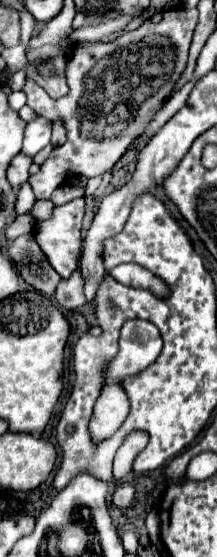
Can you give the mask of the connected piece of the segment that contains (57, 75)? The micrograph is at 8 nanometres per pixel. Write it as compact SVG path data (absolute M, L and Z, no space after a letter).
M70 38L62 40L60 44L60 50L54 58L48 58L48 60L34 60L26 66L26 76L32 78L38 86L42 86L50 98L62 98L66 92L68 92L68 84L66 84L66 62L68 62L68 56L74 48L74 42Z

